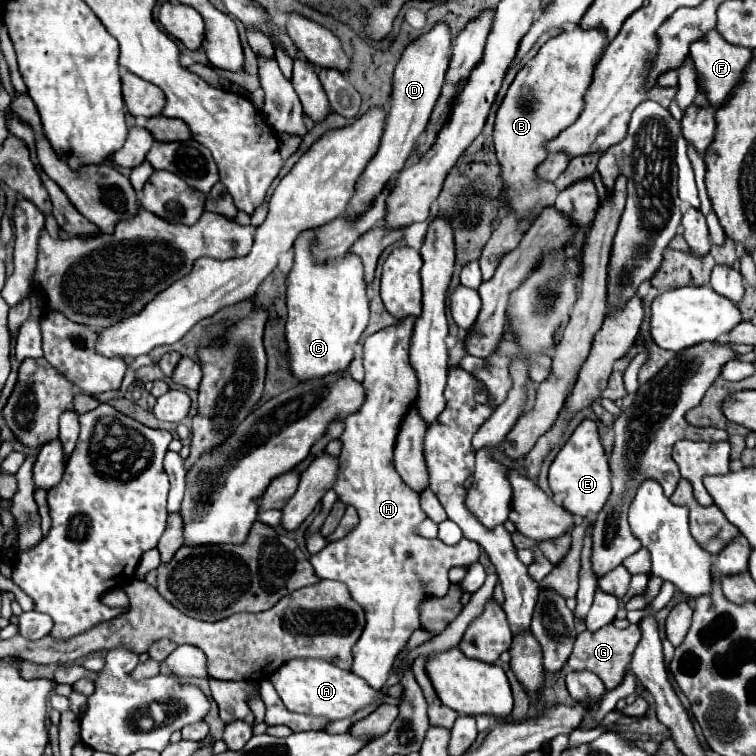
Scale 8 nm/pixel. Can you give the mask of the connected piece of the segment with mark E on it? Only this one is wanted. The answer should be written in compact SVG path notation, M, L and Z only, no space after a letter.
M583 420L559 450L549 468L549 488L555 496L561 496L563 508L573 516L595 516L605 506L611 494L611 468L593 420Z

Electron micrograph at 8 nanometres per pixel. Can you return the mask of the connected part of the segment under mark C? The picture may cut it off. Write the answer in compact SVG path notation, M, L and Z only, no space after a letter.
M305 230L301 238L297 238L293 250L295 250L295 260L293 268L287 274L287 344L289 344L289 358L291 358L291 372L299 380L309 380L309 378L321 378L331 372L341 372L347 370L349 362L353 360L355 354L355 344L359 342L363 330L369 324L369 298L367 298L367 282L363 276L363 264L357 254L351 250L345 252L341 258L327 260L327 262L317 262L313 258L311 246L315 244L317 230Z

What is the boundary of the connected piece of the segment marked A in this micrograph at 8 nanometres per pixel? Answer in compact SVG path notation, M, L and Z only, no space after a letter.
M313 658L289 660L279 670L275 670L269 680L275 684L275 690L285 702L289 712L321 716L327 720L351 718L357 710L367 708L369 704L375 704L375 702L395 704L393 698L381 694L379 690L371 690L371 686L357 674L349 670L341 670L325 660L313 660Z

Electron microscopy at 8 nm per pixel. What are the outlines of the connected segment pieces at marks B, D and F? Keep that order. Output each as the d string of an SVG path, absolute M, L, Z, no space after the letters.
M575 26L573 30L563 30L539 48L537 56L533 56L517 72L509 86L497 110L493 140L501 164L501 178L505 180L505 192L511 202L511 210L517 212L519 218L539 216L541 208L555 202L559 190L551 182L539 182L535 178L535 166L547 158L541 144L579 118L585 106L585 94L593 82L595 66L607 46L607 34L601 28L585 30Z
M439 22L427 34L421 34L403 50L403 56L393 76L393 100L389 106L389 116L387 116L383 138L381 138L381 150L377 150L375 158L367 164L365 174L361 176L361 182L357 182L357 192L353 196L351 210L347 212L347 216L351 214L357 216L361 210L365 210L369 202L373 200L373 196L377 194L377 190L381 190L389 182L389 178L393 180L395 174L403 170L407 158L417 146L419 136L425 132L429 124L437 98L441 96L441 86L449 70L451 44L453 44L453 38L451 38L449 26L445 26L445 22Z
M717 30L707 32L701 40L691 44L691 52L695 68L699 72L699 86L701 90L705 90L705 98L709 102L709 108L719 110L721 106L725 106L731 98L731 92L741 84L743 76L745 76L745 68L749 66L751 60L751 50L749 48L741 48L741 46L733 46L729 42L725 42L725 38L721 38L717 34Z

